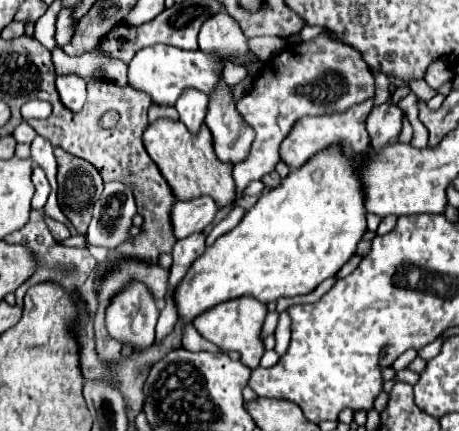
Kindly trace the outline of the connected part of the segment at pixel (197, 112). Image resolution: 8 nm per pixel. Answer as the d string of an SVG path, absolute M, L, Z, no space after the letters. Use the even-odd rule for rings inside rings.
M185 92L179 98L179 104L175 104L181 122L187 126L191 134L199 134L205 122L207 106L209 106L209 96L203 96L203 92Z

